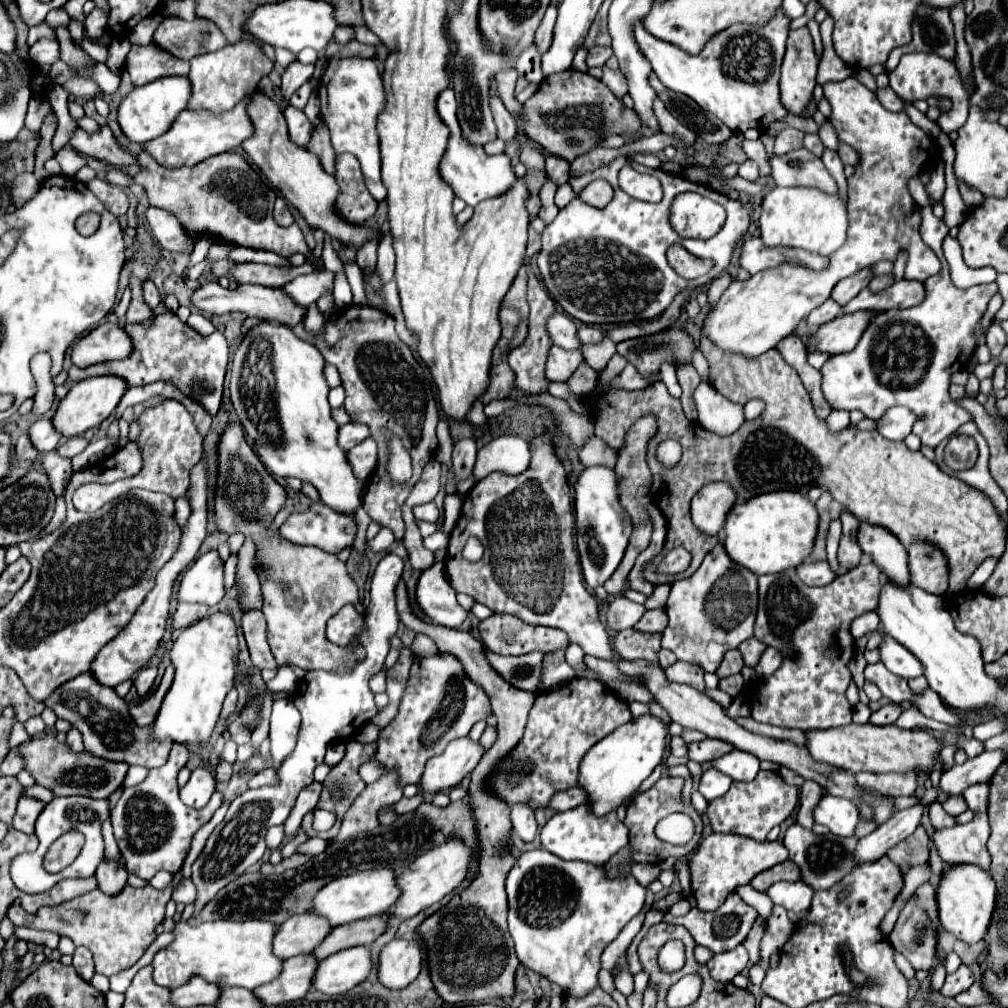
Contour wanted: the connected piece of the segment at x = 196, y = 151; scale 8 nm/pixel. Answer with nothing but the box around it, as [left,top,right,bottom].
[143,98,253,168]

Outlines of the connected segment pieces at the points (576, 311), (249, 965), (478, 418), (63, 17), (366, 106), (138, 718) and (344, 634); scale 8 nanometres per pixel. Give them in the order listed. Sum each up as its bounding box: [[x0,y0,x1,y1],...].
[[537,158,749,324],[151,918,283,990],[467,400,487,426],[45,8,69,28],[317,56,385,202],[131,666,175,726],[327,604,365,644]]

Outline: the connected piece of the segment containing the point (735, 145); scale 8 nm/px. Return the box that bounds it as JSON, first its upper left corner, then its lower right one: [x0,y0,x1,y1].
[720,133,747,163]

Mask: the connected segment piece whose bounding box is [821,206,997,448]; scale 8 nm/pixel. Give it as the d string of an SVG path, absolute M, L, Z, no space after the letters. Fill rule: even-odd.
M925 206L921 212L921 238L941 260L941 272L925 280L925 302L907 310L881 312L881 318L875 318L859 340L859 346L851 352L831 356L821 372L823 394L833 408L857 408L867 418L879 420L889 408L905 406L917 416L915 434L923 444L935 448L941 440L955 434L963 424L973 422L973 416L951 400L949 380L951 374L960 371L963 364L967 366L975 354L977 336L981 334L981 318L987 312L991 296L997 294L997 284L979 284L967 290L953 286L949 266L941 250L941 242L949 228L943 220L935 218L929 206Z

